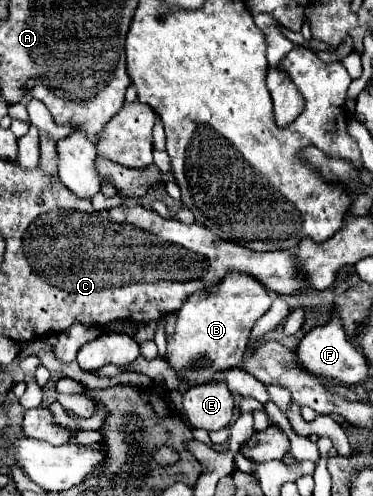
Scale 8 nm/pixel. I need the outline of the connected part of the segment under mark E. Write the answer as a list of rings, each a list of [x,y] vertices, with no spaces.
[[[224,383],[198,385],[184,393],[182,407],[194,429],[204,429],[212,433],[224,429],[230,423],[234,397]]]

